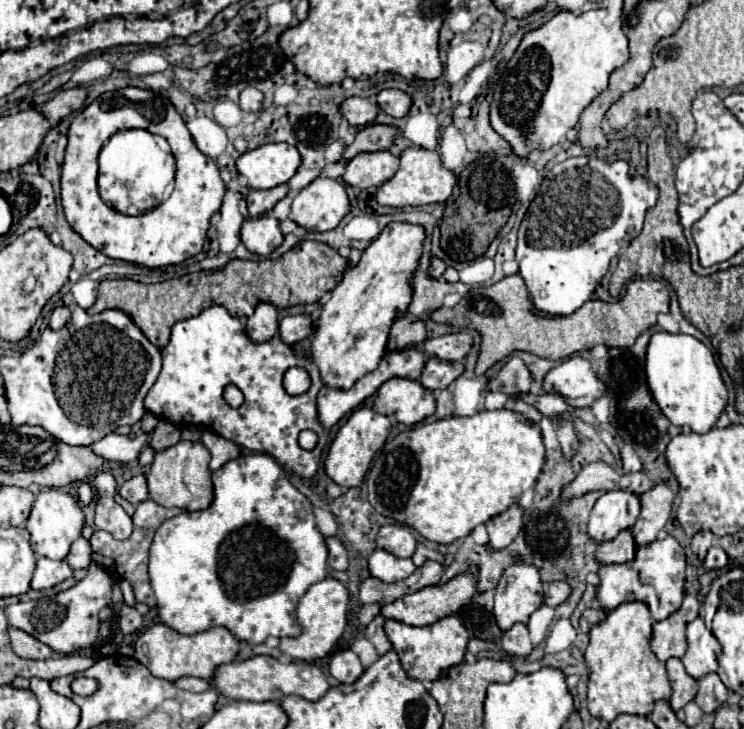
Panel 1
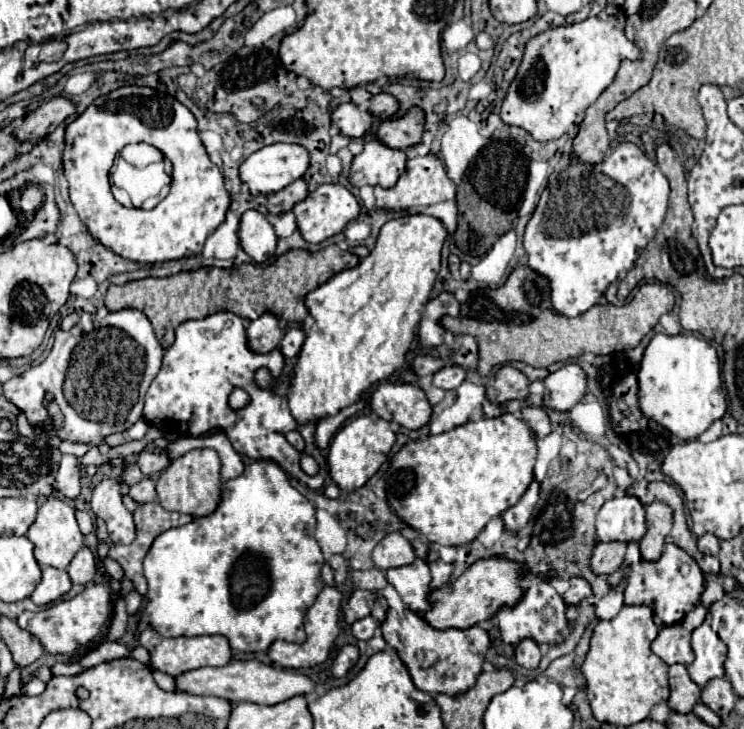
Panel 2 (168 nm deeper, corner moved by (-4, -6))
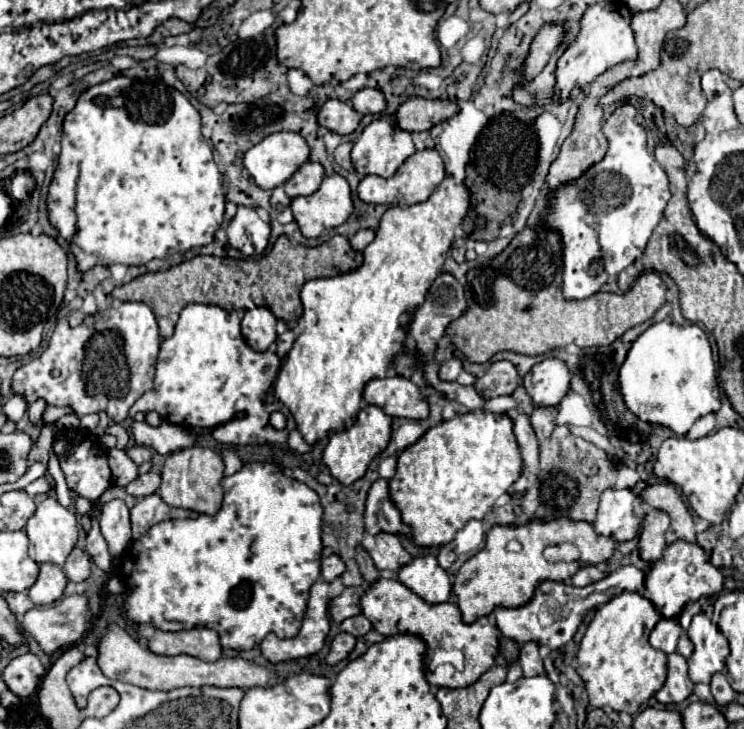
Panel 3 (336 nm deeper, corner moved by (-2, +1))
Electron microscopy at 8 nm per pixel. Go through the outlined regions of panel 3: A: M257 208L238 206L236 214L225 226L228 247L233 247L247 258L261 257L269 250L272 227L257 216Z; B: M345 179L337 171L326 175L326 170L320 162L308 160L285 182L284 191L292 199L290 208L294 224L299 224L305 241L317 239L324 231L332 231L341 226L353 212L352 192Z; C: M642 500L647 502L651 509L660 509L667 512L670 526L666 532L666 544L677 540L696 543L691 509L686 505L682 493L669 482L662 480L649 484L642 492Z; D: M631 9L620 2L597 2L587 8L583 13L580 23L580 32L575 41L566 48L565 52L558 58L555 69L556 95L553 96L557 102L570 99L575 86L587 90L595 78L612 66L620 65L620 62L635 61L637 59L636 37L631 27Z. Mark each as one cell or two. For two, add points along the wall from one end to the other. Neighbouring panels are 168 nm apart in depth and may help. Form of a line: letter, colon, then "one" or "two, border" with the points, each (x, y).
A: one
B: two, border (326, 175), (315, 191), (307, 195), (299, 194), (292, 199)
C: one
D: one

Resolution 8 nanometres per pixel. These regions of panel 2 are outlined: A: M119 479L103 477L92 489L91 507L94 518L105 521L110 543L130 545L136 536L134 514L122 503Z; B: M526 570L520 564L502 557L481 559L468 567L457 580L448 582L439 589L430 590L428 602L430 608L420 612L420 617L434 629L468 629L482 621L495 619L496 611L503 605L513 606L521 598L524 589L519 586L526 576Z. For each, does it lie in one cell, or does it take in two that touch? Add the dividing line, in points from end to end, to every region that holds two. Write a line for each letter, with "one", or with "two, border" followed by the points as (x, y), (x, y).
A: one
B: one

